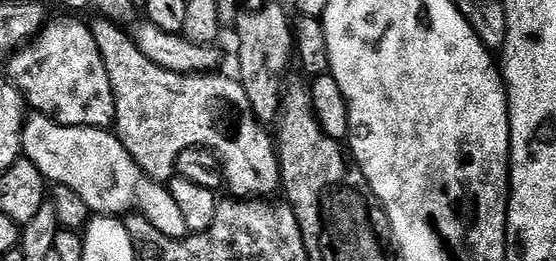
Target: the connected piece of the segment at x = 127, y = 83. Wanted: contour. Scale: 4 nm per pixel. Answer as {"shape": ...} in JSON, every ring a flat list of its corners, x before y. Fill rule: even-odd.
{"shape":[[104,17,98,20,91,30,117,102,115,134,127,153,133,151,132,158,137,155,153,175,161,175,161,184,165,185,174,178,179,153,199,147,215,156,223,183,229,186,234,200,257,201,267,197,263,195,278,194,281,166,274,136,258,122,236,78,217,75,221,73,171,73,147,61,128,30,120,31,116,22]]}

